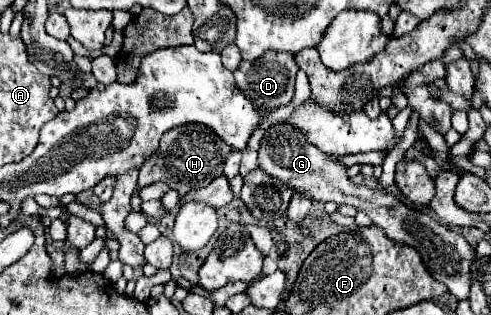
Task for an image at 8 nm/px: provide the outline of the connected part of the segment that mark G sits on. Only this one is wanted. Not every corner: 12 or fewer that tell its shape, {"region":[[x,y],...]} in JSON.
{"region":[[274,123],[264,173],[302,197],[352,205],[430,275],[468,297],[474,251],[400,195],[354,185],[336,155]]}

